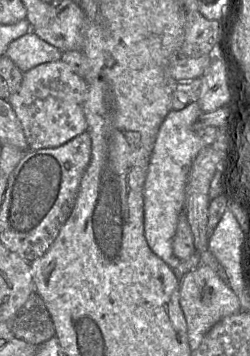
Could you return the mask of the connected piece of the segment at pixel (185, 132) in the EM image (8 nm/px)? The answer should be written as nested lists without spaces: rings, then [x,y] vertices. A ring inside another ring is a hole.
[[[198,102],[168,113],[159,128],[144,183],[145,238],[151,250],[171,268],[175,268],[180,261],[173,253],[172,241],[179,216],[185,212],[189,169],[197,154],[207,146],[192,128],[202,113]]]

